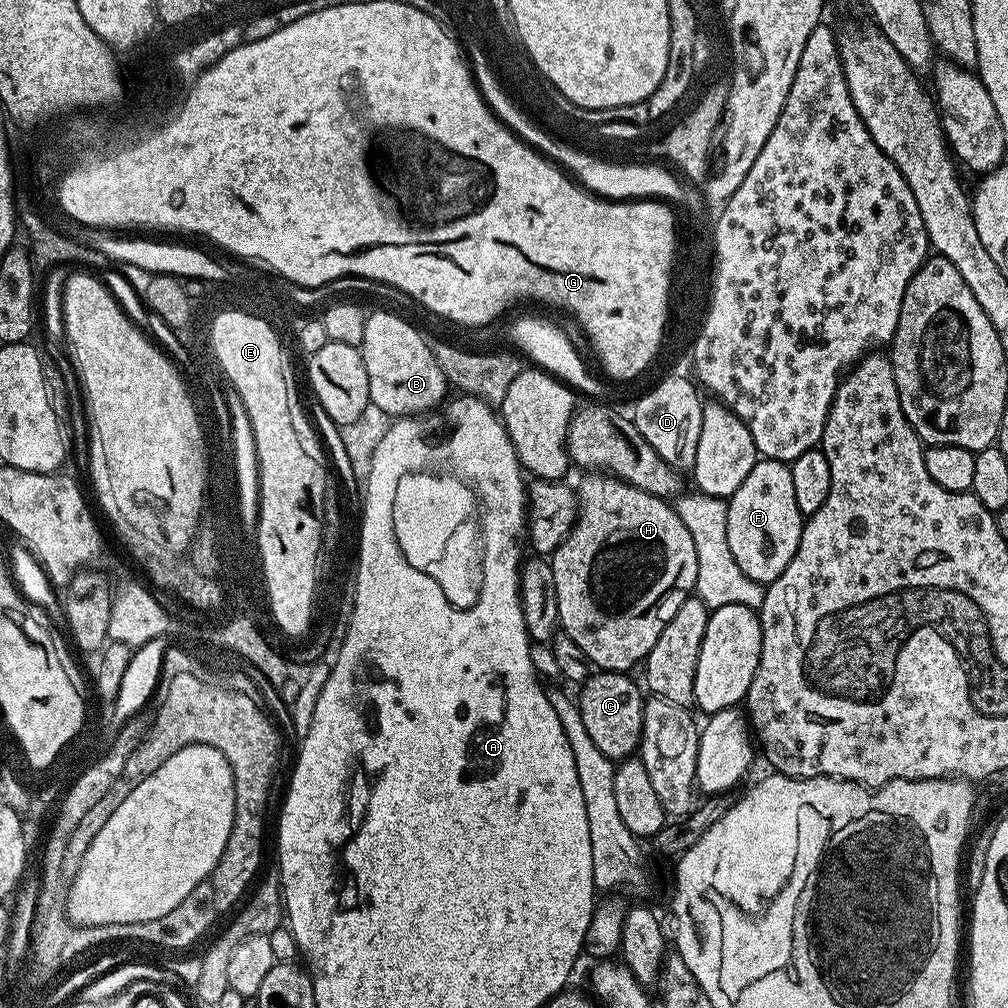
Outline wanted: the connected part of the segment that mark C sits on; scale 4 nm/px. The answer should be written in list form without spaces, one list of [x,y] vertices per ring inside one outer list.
[[[596,670],[579,689],[578,703],[586,734],[590,734],[594,746],[614,762],[635,757],[640,747],[645,697],[640,696],[640,688],[632,678],[623,672]]]

